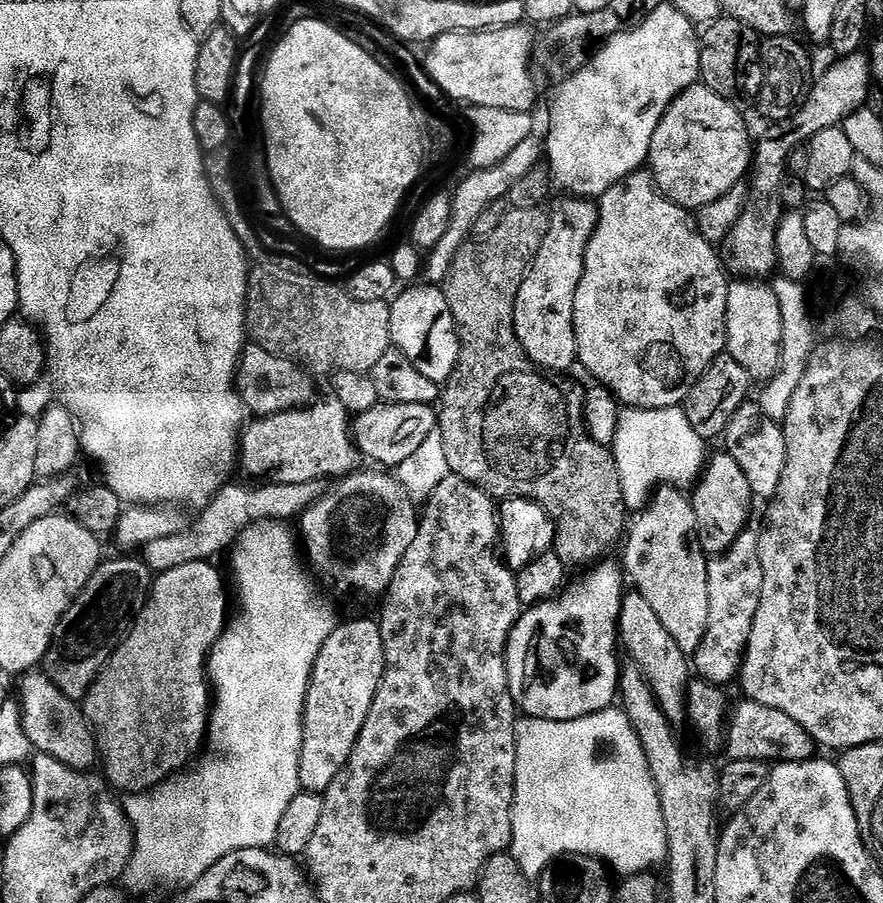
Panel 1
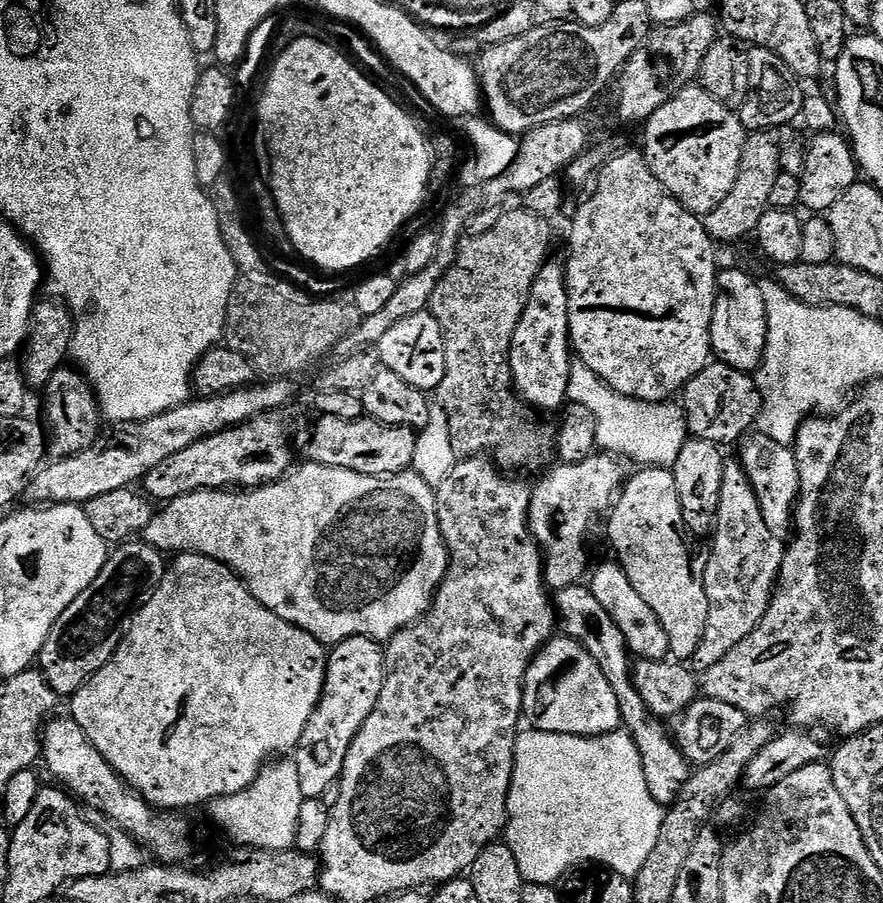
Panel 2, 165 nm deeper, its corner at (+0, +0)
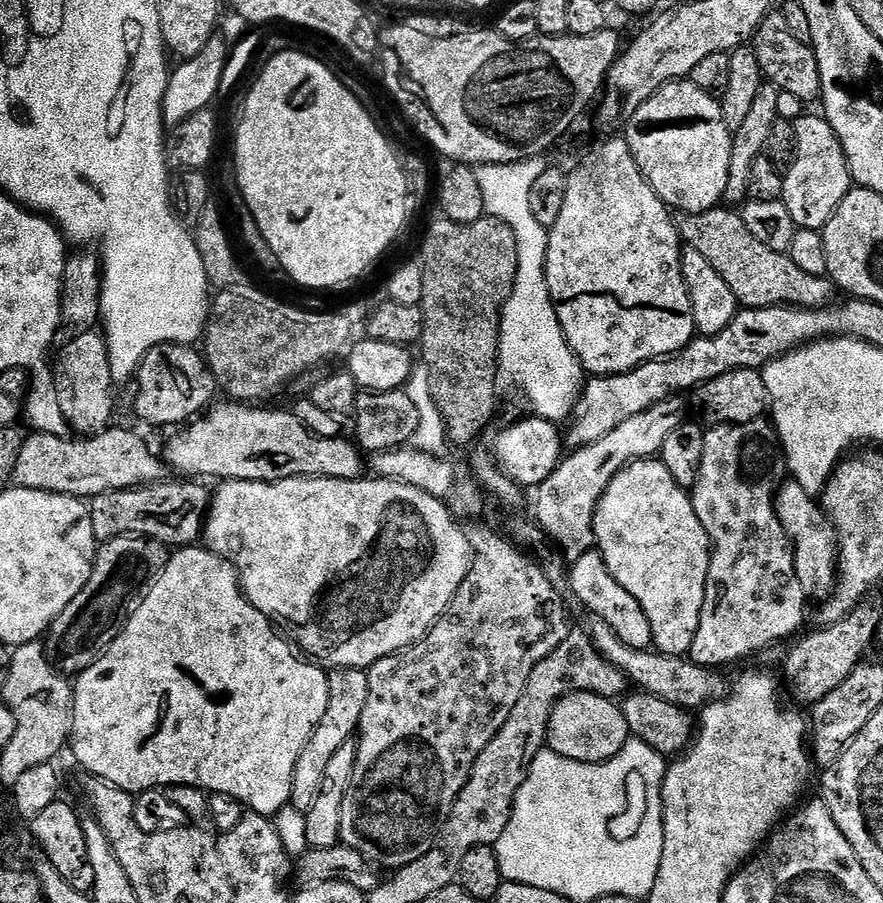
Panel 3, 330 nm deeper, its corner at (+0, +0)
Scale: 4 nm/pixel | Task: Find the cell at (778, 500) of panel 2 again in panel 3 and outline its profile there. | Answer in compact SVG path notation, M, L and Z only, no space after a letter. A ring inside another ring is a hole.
M789 479L776 491L776 513L786 530L794 550L794 570L798 574L798 586L802 586L809 601L823 602L836 591L840 539L832 519L824 512L817 497L811 496L798 482Z

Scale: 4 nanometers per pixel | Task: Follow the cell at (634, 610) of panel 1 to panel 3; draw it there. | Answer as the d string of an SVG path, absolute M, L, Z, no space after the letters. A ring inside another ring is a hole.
M599 551L582 554L582 558L575 560L571 567L572 592L580 599L581 606L589 608L595 619L604 620L606 626L610 626L610 630L614 630L616 637L626 646L639 652L649 651L653 647L650 618L646 618L642 606L638 606L638 598L634 598L634 594L629 594L623 586L618 586L618 578L610 574Z

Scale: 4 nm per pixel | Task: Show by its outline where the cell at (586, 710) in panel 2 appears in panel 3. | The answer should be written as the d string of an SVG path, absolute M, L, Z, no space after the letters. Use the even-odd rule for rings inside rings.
M571 692L569 696L563 696L554 706L546 729L546 744L554 754L562 754L562 758L570 758L574 762L586 762L589 766L603 766L629 743L630 733L621 705L615 699L596 692Z

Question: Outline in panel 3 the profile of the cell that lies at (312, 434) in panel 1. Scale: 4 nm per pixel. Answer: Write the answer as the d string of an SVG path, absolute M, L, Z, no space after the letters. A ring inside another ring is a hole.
M110 426L87 438L31 433L19 452L13 483L21 488L83 500L114 490L161 483L168 473L165 461L159 455L154 456L138 433L116 427Z

